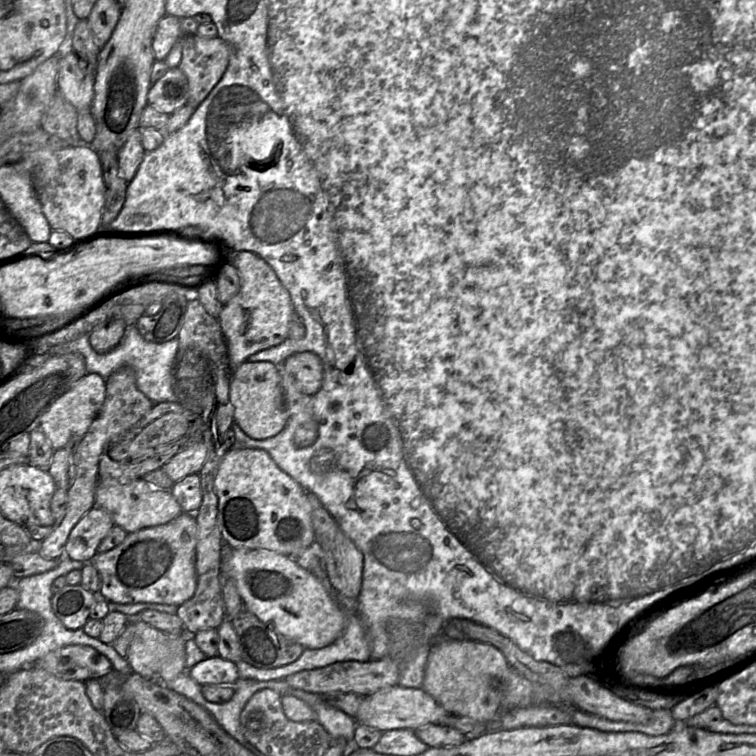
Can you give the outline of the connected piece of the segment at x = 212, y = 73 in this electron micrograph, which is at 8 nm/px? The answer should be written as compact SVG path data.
M197 34L183 35L180 43L182 56L178 68L188 80L187 104L198 107L225 73L231 48L218 36L203 38Z

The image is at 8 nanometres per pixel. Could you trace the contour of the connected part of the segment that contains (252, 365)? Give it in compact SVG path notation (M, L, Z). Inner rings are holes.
M245 361L232 372L230 401L234 407L234 421L252 439L263 440L279 434L290 417L284 401L279 367L267 361Z

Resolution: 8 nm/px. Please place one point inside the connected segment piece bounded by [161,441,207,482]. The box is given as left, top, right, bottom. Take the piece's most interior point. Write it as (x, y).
(190, 460)

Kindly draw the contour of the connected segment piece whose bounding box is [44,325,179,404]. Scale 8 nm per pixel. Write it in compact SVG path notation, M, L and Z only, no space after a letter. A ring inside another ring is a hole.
M136 325L127 326L120 343L106 353L97 353L89 343L89 335L82 335L72 341L58 344L50 348L46 353L49 355L64 355L68 353L80 353L86 363L88 373L97 373L105 380L116 370L123 366L130 366L136 374L138 389L151 400L153 404L161 402L175 402L176 397L171 387L171 370L177 355L179 340L173 338L163 343L154 343L144 339L139 333Z

